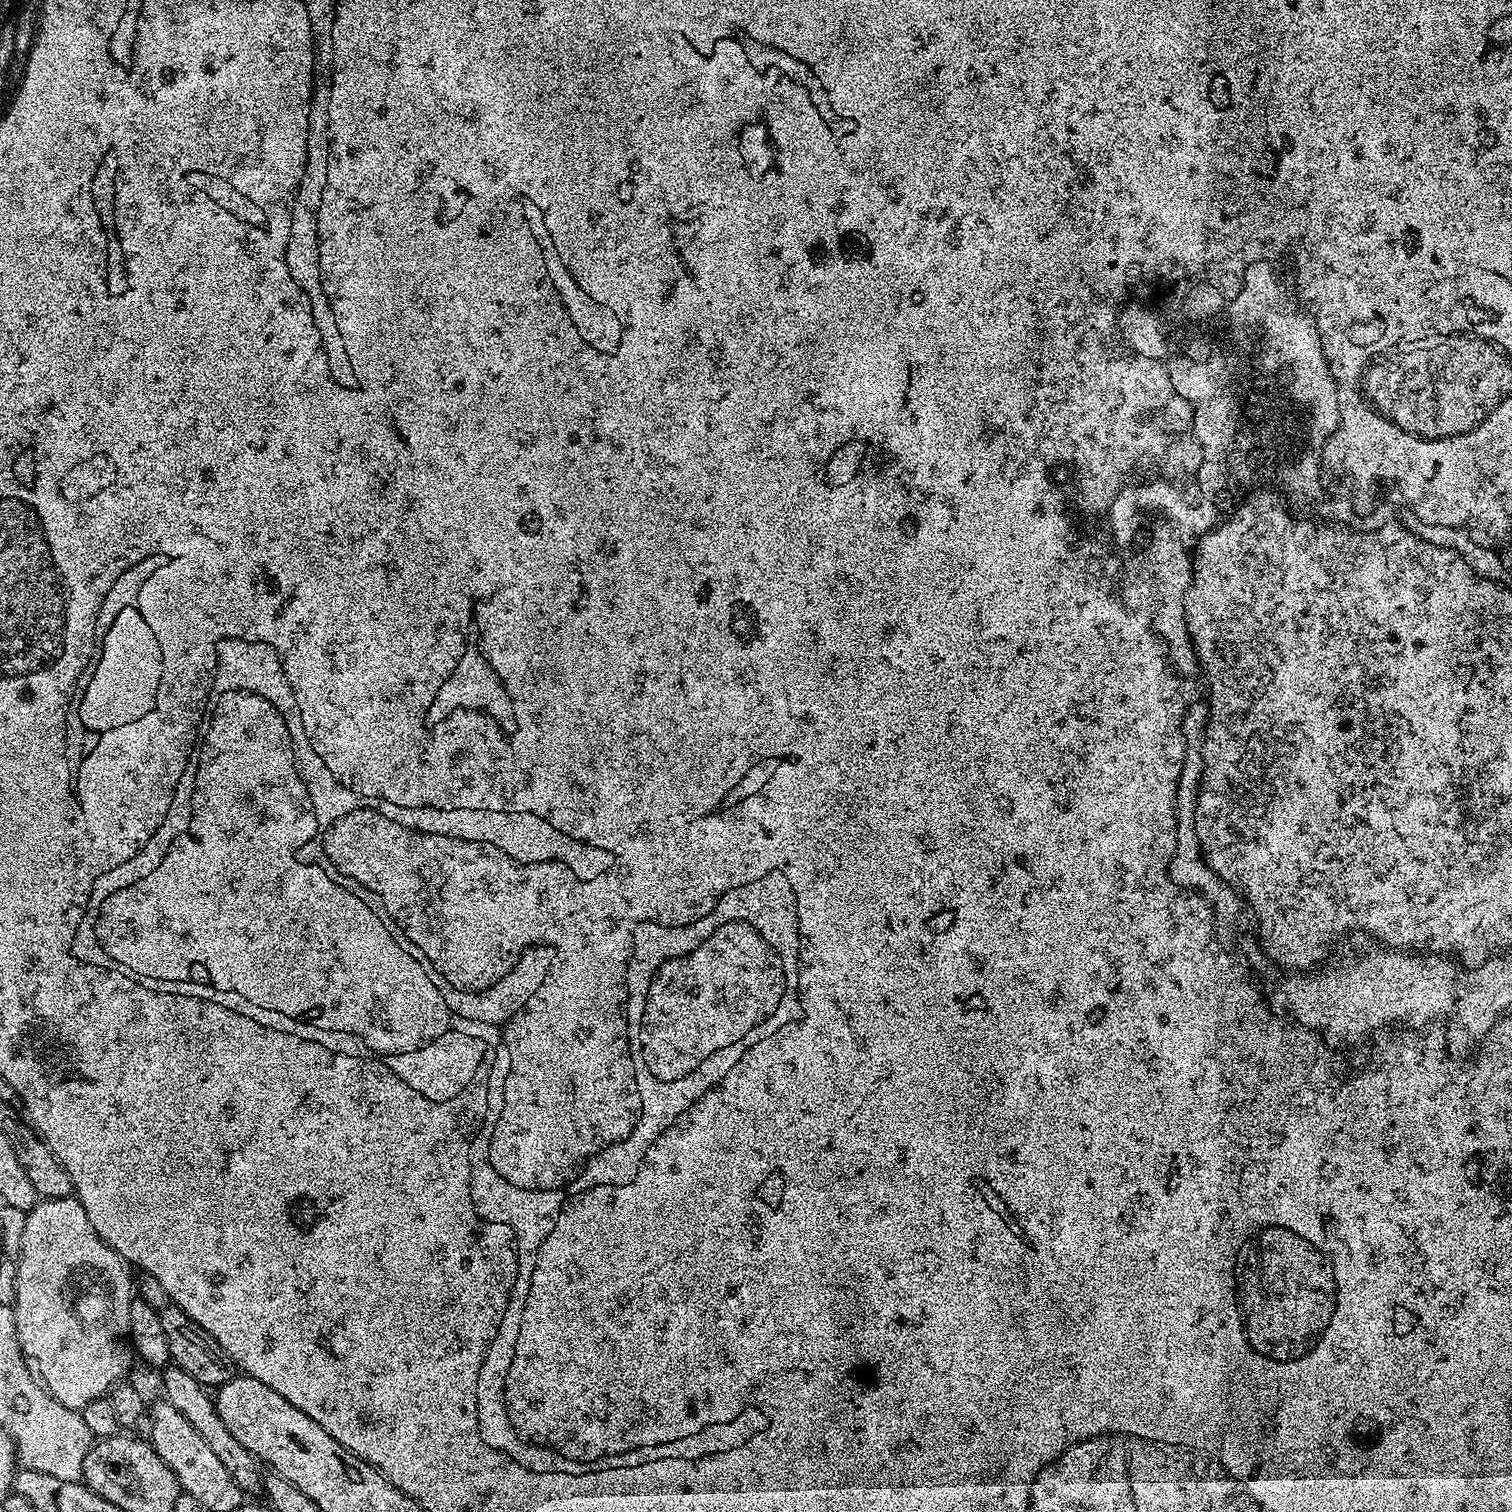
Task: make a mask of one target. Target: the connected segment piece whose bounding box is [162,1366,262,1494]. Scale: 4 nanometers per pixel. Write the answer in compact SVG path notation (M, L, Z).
M175 1366L163 1369L162 1381L164 1384L163 1399L168 1400L170 1406L174 1406L174 1410L178 1410L178 1414L182 1414L182 1418L186 1418L186 1422L190 1422L194 1430L198 1430L198 1434L202 1434L210 1450L214 1450L223 1468L230 1473L230 1478L238 1482L238 1486L245 1494L259 1493L262 1488L262 1465L256 1457L250 1454L250 1450L246 1450L246 1446L242 1446L242 1442L238 1442L238 1438L234 1438L234 1434L230 1434L230 1430L226 1430L226 1422L222 1422L218 1414L213 1393L190 1374L186 1374L186 1370Z

